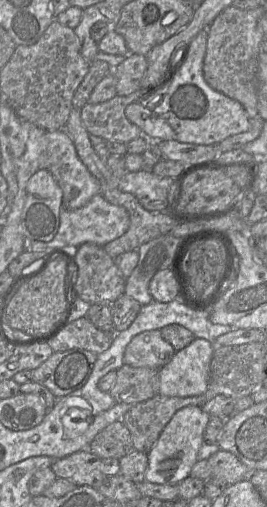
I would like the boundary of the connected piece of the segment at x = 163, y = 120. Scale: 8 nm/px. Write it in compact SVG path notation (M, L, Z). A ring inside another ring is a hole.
M203 29L188 44L183 60L178 66L175 60L175 69L169 80L159 89L145 95L144 100L133 102L126 107L127 119L138 126L143 136L150 139L150 141L175 140L199 145L216 145L232 135L250 130L251 120L241 103L213 89L205 81L203 63L206 45L207 29Z

